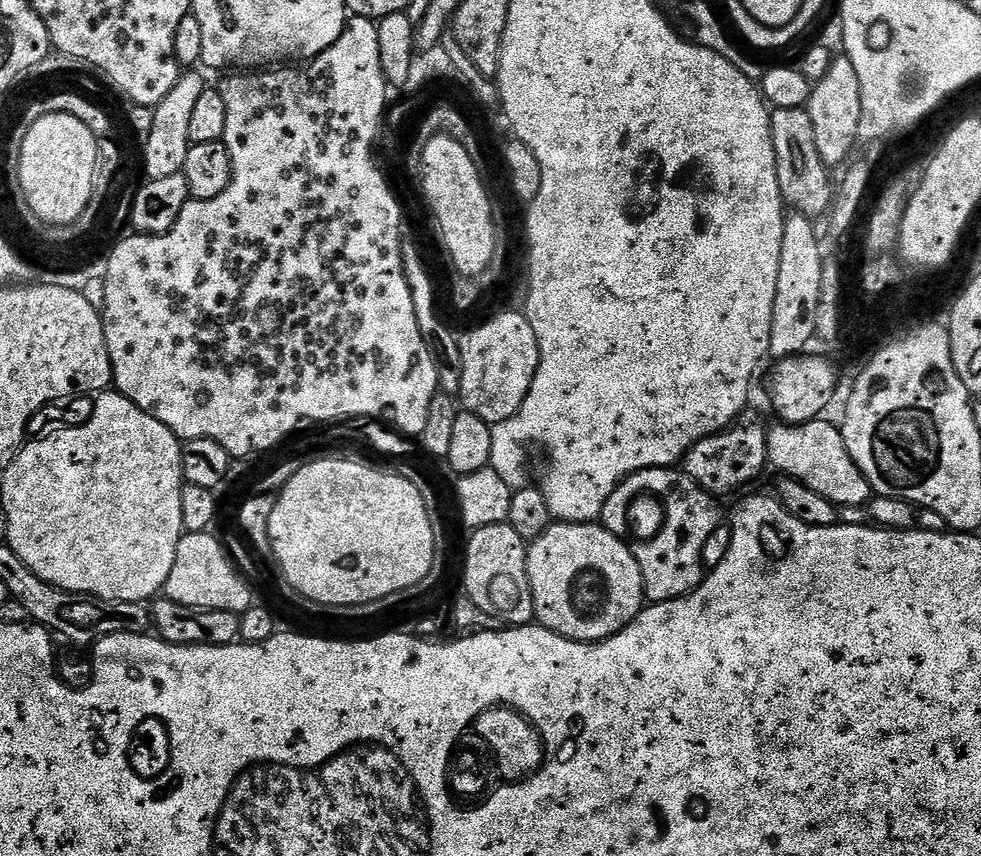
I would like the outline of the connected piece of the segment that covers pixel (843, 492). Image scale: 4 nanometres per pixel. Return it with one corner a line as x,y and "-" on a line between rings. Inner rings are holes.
819,418
804,424
776,422
776,425
771,425
768,428
768,463
773,469
777,468
777,473
810,486
814,494
822,494
822,498
841,509
867,505
874,495
872,487
850,458
843,431
825,420

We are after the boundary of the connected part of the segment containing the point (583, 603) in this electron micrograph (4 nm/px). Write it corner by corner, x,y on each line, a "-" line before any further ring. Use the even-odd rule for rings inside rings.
553,522
548,525
548,529
540,535
537,540
528,544
528,577
530,578
530,590
534,598
534,610
536,620
543,627
549,628
551,632
566,637
568,640
583,640
585,642
599,642
609,640
614,634
618,634
628,623
636,617
640,609
645,607
646,597
644,594
644,579
640,563
636,560
635,551
631,547
624,545
625,541
621,537
615,536
613,532
607,532
599,523
590,524
565,524
563,522

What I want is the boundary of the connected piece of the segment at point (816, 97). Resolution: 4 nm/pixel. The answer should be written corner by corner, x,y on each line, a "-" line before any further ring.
840,54
833,59
830,70
822,79
812,85
812,97
808,99
806,107
810,114
810,122
814,122
814,142
818,142
818,154
822,158
822,162
829,166
842,163
851,154
856,139
861,139
864,118
862,86
858,82
858,70
854,70
854,62
850,62
848,56

